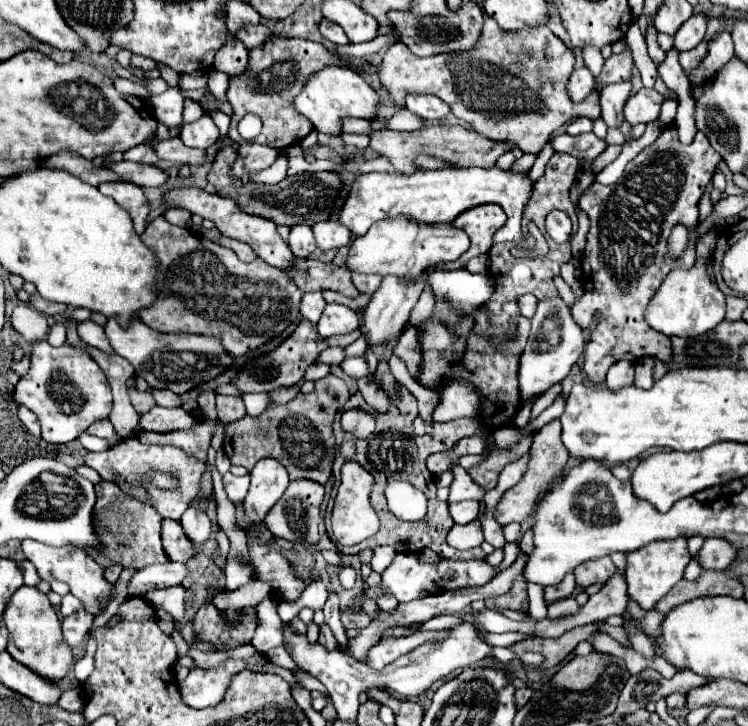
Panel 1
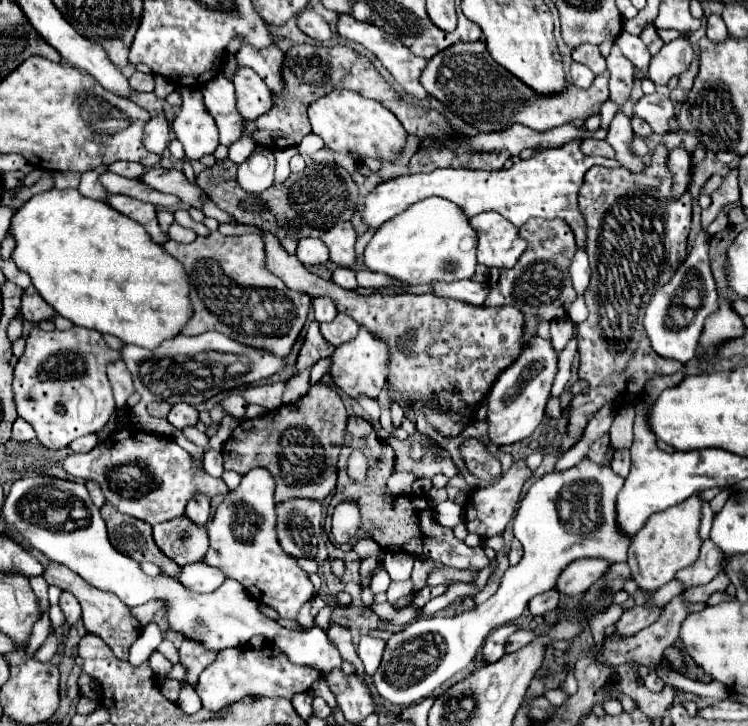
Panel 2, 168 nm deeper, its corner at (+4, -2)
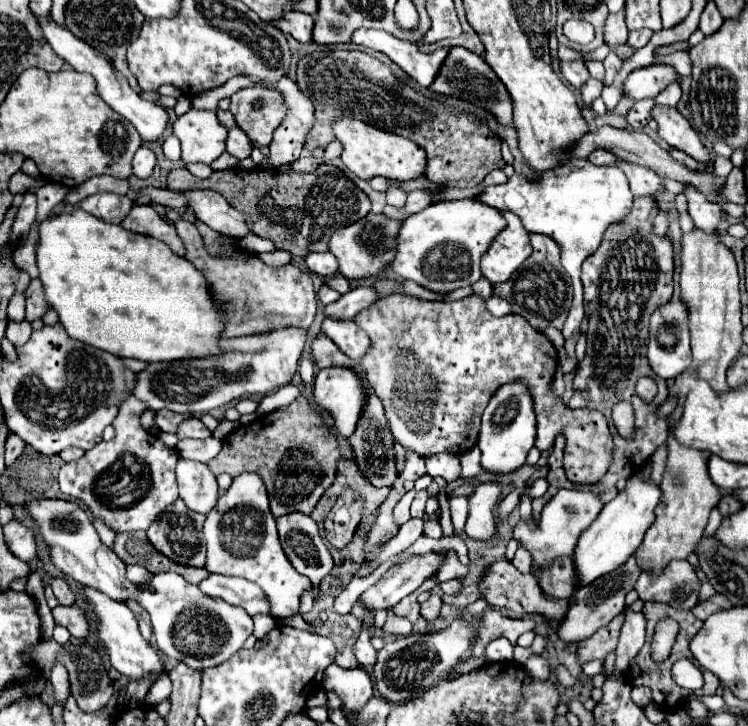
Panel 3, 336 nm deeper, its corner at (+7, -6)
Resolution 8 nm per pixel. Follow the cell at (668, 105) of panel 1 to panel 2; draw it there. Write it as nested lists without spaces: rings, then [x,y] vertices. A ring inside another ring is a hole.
[[[708,16],[708,30],[706,30],[706,36],[712,44],[722,44],[726,38],[728,38],[728,30],[722,22],[722,18],[718,16]]]

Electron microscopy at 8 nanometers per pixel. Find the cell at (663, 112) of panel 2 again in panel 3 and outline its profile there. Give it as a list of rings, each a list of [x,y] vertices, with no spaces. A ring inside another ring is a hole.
[[[657,106],[653,110],[653,118],[659,124],[659,136],[673,148],[683,150],[691,158],[695,158],[701,164],[709,164],[709,150],[697,136],[697,132],[691,128],[687,118],[683,118],[675,108],[669,106]]]

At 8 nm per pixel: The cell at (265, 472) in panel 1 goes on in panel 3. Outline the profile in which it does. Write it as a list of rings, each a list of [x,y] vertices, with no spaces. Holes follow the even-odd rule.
[[[241,474],[233,478],[233,484],[207,514],[203,534],[207,540],[205,568],[209,572],[243,576],[259,584],[271,602],[273,618],[287,618],[299,612],[299,598],[305,590],[311,590],[311,582],[291,568],[291,562],[279,544],[275,518],[269,510],[267,490],[263,488],[263,480],[259,480],[259,476]]]

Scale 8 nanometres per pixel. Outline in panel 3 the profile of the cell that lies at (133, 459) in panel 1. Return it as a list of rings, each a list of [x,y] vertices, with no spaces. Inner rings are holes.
[[[133,396],[123,400],[113,422],[115,438],[97,444],[87,450],[83,458],[67,462],[59,470],[61,492],[79,500],[85,510],[101,518],[113,532],[147,530],[159,518],[159,512],[171,506],[179,496],[175,482],[175,464],[179,456],[143,430],[139,418],[147,408],[143,400]]]

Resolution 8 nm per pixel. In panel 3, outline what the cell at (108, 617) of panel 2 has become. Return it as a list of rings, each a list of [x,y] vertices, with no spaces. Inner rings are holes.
[[[85,588],[85,596],[89,598],[93,610],[97,612],[97,616],[101,620],[101,624],[97,628],[97,634],[103,640],[103,644],[107,646],[109,656],[111,656],[111,664],[119,674],[127,676],[129,680],[145,680],[145,678],[149,678],[151,684],[161,674],[165,674],[165,666],[163,666],[157,650],[147,640],[143,640],[143,636],[139,632],[139,626],[137,626],[137,620],[133,616],[133,612],[127,608],[127,604],[111,600],[109,596],[105,596],[105,594],[97,592],[97,590],[91,590],[91,588]]]

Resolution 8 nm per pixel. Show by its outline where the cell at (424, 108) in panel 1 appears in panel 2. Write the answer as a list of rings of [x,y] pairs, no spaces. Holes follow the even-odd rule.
[[[338,14],[338,20],[336,20],[336,30],[342,38],[350,40],[350,42],[356,42],[360,46],[364,46],[366,50],[370,50],[386,68],[388,72],[394,76],[394,80],[414,98],[418,100],[426,100],[428,98],[428,92],[420,86],[418,82],[418,76],[422,72],[422,68],[426,66],[426,58],[418,58],[414,56],[412,52],[408,52],[408,48],[400,42],[400,40],[394,40],[388,32],[382,32],[382,28],[374,28],[374,24],[368,24],[368,22],[360,22],[356,20],[352,14]]]

